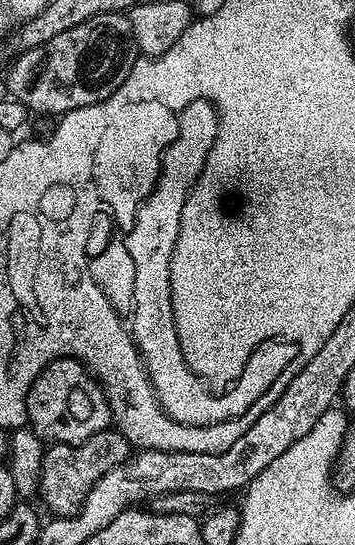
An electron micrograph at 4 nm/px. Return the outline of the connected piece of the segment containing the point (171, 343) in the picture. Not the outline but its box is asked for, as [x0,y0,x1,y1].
[125,99,297,425]

